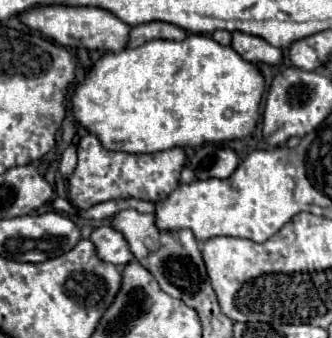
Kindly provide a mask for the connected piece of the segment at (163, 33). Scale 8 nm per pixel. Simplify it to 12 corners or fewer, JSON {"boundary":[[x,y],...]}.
{"boundary":[[164,21],[130,29],[128,47],[152,39],[182,41],[186,31]]}

